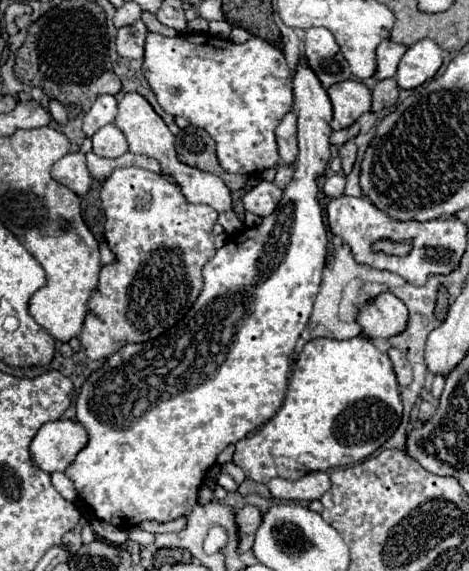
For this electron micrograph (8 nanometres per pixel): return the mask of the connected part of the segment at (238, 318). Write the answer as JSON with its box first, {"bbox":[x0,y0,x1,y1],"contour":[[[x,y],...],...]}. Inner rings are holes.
{"bbox":[64,59,332,529],"contour":[[[304,59],[300,61],[298,71],[294,75],[294,109],[298,109],[298,163],[296,163],[294,179],[284,189],[284,195],[282,195],[276,211],[272,215],[264,217],[264,221],[258,227],[244,229],[234,239],[230,239],[222,249],[216,251],[216,255],[204,265],[204,287],[202,287],[200,297],[196,299],[196,303],[190,307],[190,311],[186,313],[186,317],[178,325],[174,325],[168,333],[160,335],[158,339],[138,343],[138,345],[130,343],[130,345],[122,347],[110,359],[106,359],[106,363],[100,369],[92,371],[92,375],[80,387],[80,395],[76,399],[76,421],[86,429],[88,443],[76,455],[76,459],[70,463],[70,467],[64,473],[66,473],[68,479],[72,479],[76,491],[84,499],[84,503],[88,503],[94,509],[96,517],[114,525],[114,527],[128,529],[128,527],[134,527],[134,525],[138,525],[146,519],[150,519],[150,521],[154,519],[154,521],[164,523],[164,521],[172,521],[176,517],[188,515],[198,501],[198,491],[196,489],[202,486],[206,471],[210,469],[210,465],[214,465],[218,453],[224,451],[230,443],[238,443],[250,431],[254,431],[254,429],[262,427],[266,421],[270,421],[274,417],[274,413],[280,409],[282,401],[284,401],[286,387],[288,387],[290,355],[294,351],[294,345],[296,345],[302,329],[308,325],[308,319],[312,315],[312,305],[314,305],[316,293],[320,289],[322,269],[324,269],[324,263],[326,263],[326,247],[328,247],[328,233],[326,233],[326,227],[324,227],[322,209],[318,205],[316,193],[318,193],[318,175],[324,173],[324,167],[330,159],[328,137],[332,133],[332,129],[330,129],[332,103],[328,99],[326,89],[322,87],[322,83],[318,81],[318,77],[306,65]]]}

